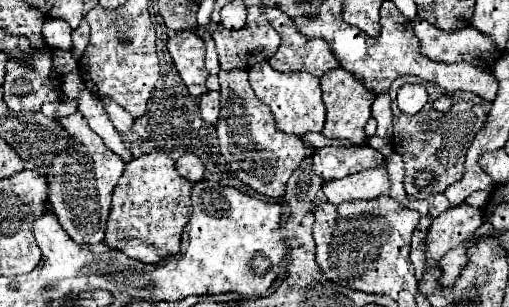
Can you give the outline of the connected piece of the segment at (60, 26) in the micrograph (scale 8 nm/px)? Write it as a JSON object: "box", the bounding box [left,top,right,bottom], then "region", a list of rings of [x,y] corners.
{"box":[42,19,74,51],"region":[[[46,19],[44,27],[42,27],[42,35],[44,35],[44,41],[50,45],[50,47],[56,47],[56,49],[66,49],[70,51],[74,45],[72,45],[72,37],[70,37],[72,29],[66,21],[62,19]]]}

